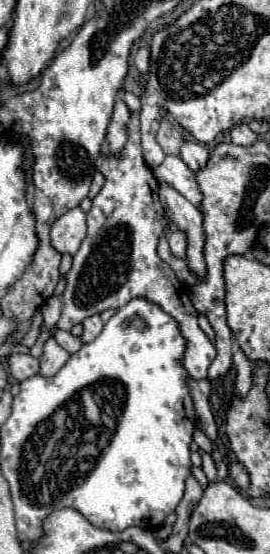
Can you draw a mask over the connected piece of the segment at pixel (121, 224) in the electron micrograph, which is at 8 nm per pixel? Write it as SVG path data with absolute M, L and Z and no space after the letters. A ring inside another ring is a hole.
M131 113L129 139L123 151L119 155L103 155L99 171L105 177L105 185L93 199L93 207L87 213L87 237L75 253L73 267L67 273L63 311L57 329L71 331L71 327L81 323L85 317L111 307L119 309L133 297L145 297L179 321L181 333L187 341L183 365L193 379L207 379L207 369L217 355L215 345L197 323L199 313L189 299L189 287L181 283L173 269L157 255L159 237L167 227L167 217L157 197L159 183L141 155L139 113Z

